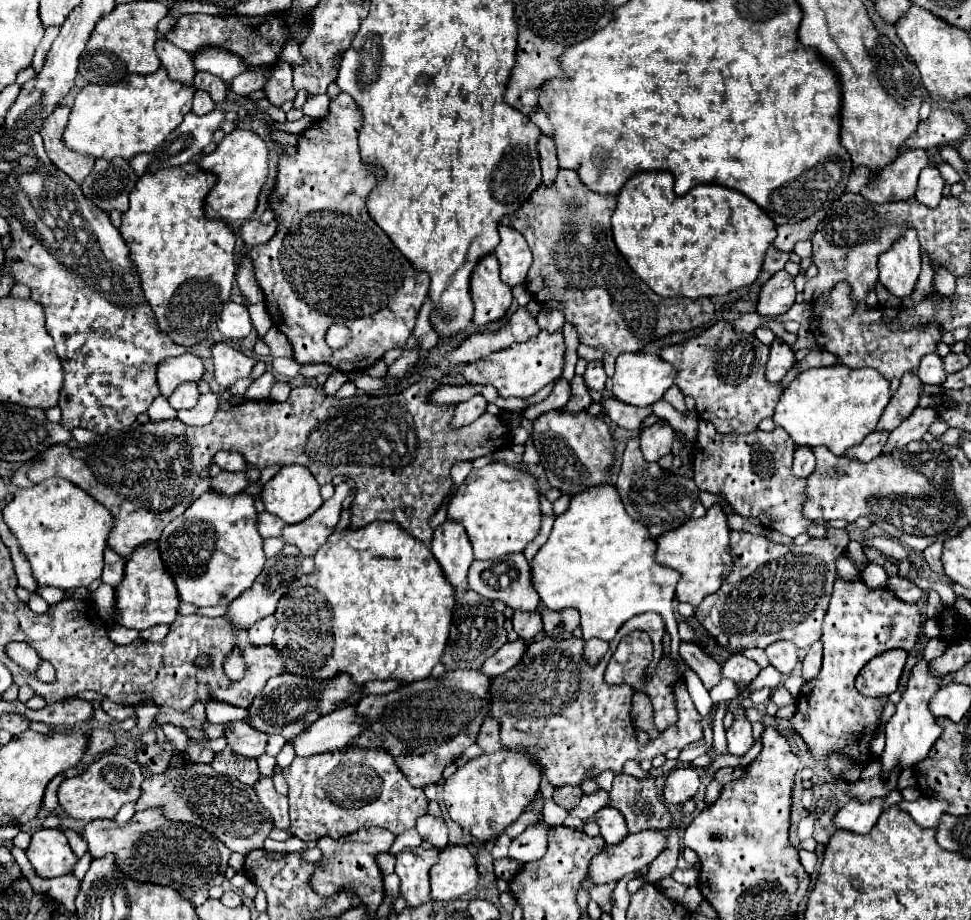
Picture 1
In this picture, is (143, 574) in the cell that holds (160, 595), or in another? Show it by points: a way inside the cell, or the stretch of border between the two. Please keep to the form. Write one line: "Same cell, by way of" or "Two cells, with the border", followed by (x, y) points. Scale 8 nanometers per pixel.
Same cell, by way of (151, 587)

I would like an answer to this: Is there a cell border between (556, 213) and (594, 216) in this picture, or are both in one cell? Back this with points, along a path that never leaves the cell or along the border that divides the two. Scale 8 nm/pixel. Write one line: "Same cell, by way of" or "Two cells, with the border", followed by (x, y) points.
Same cell, by way of (575, 218)

